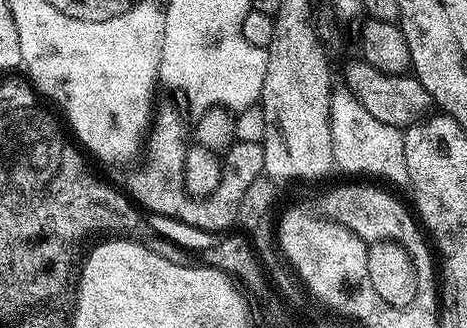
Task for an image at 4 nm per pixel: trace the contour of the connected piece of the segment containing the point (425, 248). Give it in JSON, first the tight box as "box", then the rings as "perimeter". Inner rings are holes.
{"box":[321,185,437,303],"perimeter":[[[345,185],[341,189],[335,187],[329,190],[323,197],[321,207],[322,214],[332,219],[334,223],[339,223],[349,229],[366,244],[372,245],[375,243],[397,243],[401,248],[412,257],[412,264],[415,265],[416,271],[416,293],[415,303],[418,303],[423,291],[423,277],[425,270],[428,270],[429,280],[436,282],[437,265],[435,257],[428,243],[424,230],[420,227],[416,216],[412,210],[406,207],[395,197],[387,192],[371,185]],[[399,214],[400,219],[397,219]],[[407,229],[407,233],[405,233]]]}

